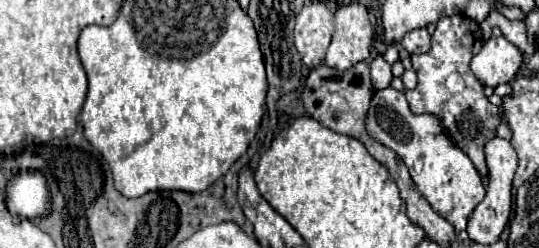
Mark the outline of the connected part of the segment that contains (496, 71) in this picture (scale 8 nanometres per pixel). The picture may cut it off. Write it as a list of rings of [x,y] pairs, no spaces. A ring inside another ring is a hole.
[[[490,37],[470,63],[482,85],[496,87],[516,77],[522,67],[522,53],[504,37]]]

